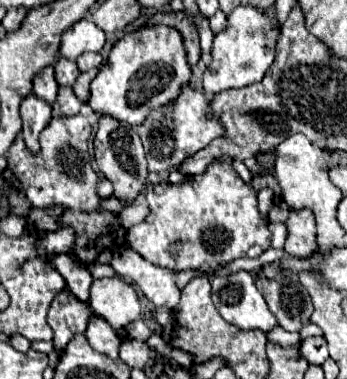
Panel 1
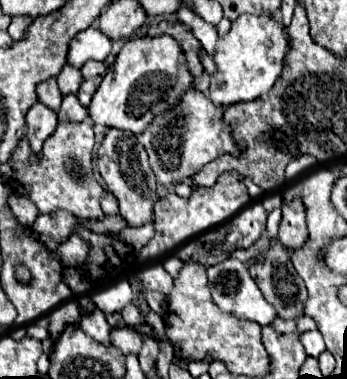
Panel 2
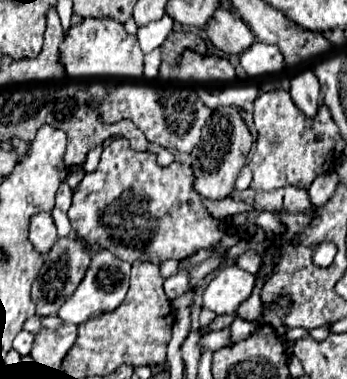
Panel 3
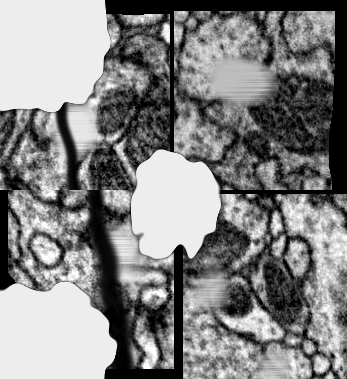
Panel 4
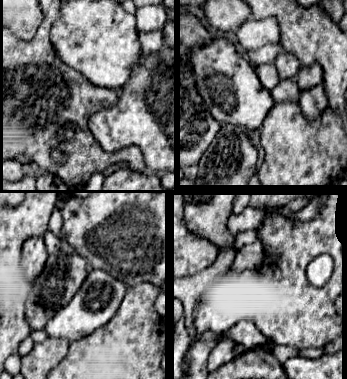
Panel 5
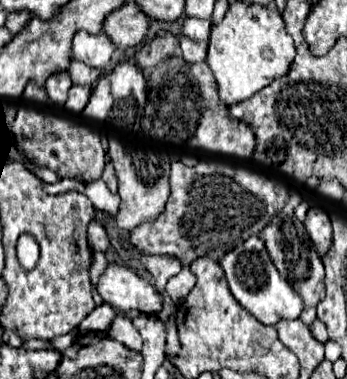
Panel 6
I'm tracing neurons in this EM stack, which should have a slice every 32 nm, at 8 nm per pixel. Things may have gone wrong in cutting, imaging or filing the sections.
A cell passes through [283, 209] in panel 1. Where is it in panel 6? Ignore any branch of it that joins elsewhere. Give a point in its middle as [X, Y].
[286, 239]

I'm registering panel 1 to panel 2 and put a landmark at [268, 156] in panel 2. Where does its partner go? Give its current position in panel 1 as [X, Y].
[260, 140]

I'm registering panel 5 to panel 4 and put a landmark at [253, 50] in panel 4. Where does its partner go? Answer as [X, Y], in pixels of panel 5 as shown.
[70, 36]

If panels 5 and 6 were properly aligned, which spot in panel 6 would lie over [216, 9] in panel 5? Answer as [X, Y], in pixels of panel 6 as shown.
[132, 23]

